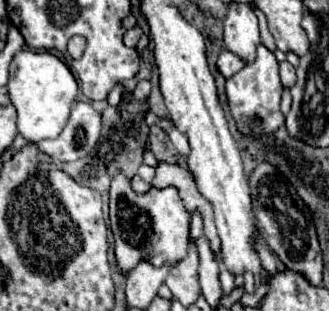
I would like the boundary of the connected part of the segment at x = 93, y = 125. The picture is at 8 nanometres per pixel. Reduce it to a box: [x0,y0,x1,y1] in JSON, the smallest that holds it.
[41,102,101,162]

